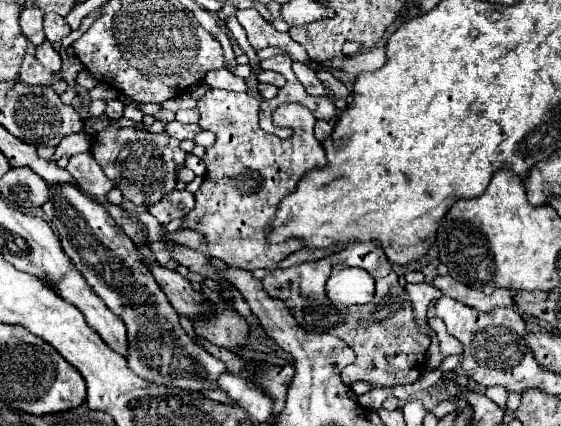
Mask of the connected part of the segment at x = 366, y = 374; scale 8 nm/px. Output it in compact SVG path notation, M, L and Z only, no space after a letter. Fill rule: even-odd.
M345 251L323 257L319 261L307 261L289 269L277 269L263 279L265 291L275 297L283 299L291 309L297 323L311 333L329 333L343 339L357 355L353 365L347 365L341 373L341 381L351 385L355 381L367 381L373 387L393 387L393 385L409 385L421 377L421 369L425 369L425 353L431 343L429 337L419 333L411 301L407 291L399 285L397 273L391 269L383 253L383 265L373 271L373 279L377 281L377 295L379 307L375 303L367 305L333 305L325 297L325 281L333 267L345 267Z

